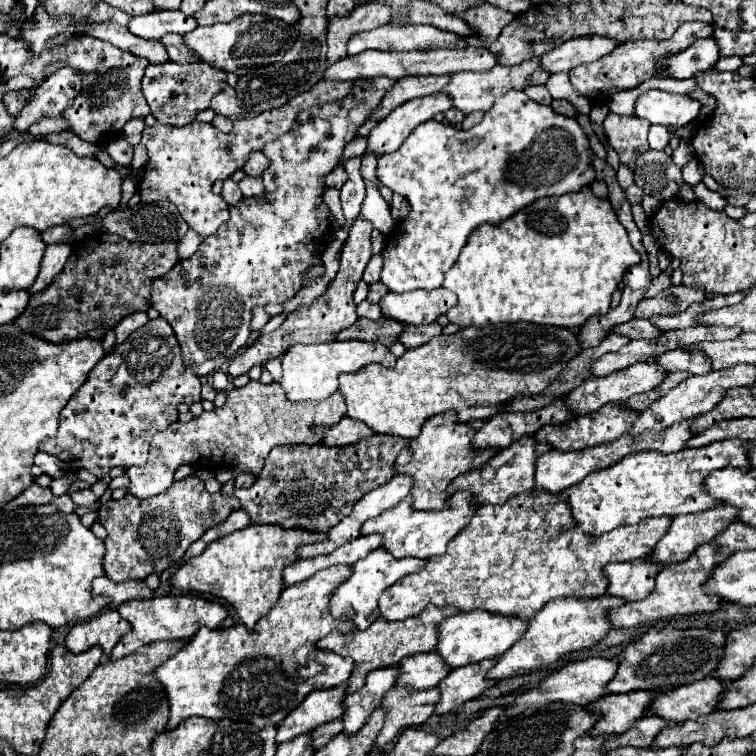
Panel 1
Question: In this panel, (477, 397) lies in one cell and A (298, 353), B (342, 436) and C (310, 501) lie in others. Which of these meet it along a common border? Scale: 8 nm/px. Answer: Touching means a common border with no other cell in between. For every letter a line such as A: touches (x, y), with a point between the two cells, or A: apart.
A: touches (363, 366)
B: touches (361, 421)
C: touches (387, 434)

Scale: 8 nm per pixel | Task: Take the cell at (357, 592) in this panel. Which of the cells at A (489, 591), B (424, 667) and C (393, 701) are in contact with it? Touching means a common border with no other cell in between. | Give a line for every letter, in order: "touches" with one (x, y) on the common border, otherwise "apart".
A: touches (395, 583)
B: apart
C: apart

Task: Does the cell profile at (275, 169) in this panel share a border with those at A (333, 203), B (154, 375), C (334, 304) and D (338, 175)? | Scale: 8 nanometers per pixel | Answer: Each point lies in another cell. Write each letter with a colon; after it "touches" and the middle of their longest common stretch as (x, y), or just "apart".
A: touches (324, 201)
B: touches (179, 346)
C: touches (235, 356)
D: touches (328, 173)

